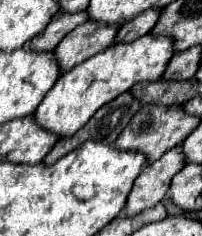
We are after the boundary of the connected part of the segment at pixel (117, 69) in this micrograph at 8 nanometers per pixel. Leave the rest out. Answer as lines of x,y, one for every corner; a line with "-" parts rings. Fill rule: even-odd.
144,35
132,43
112,45
106,51
76,65
72,71
60,75
34,111
34,121
38,127
54,133
56,137
72,137
102,105
126,93
134,83
158,81
172,55
172,41
168,37

